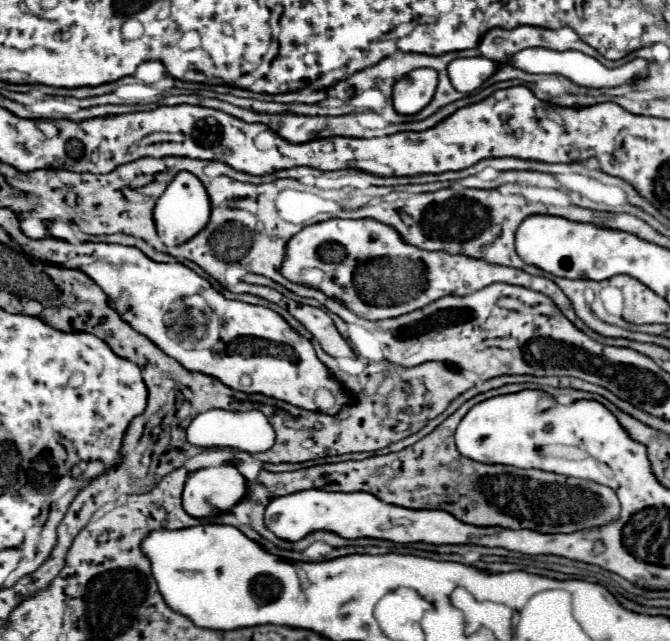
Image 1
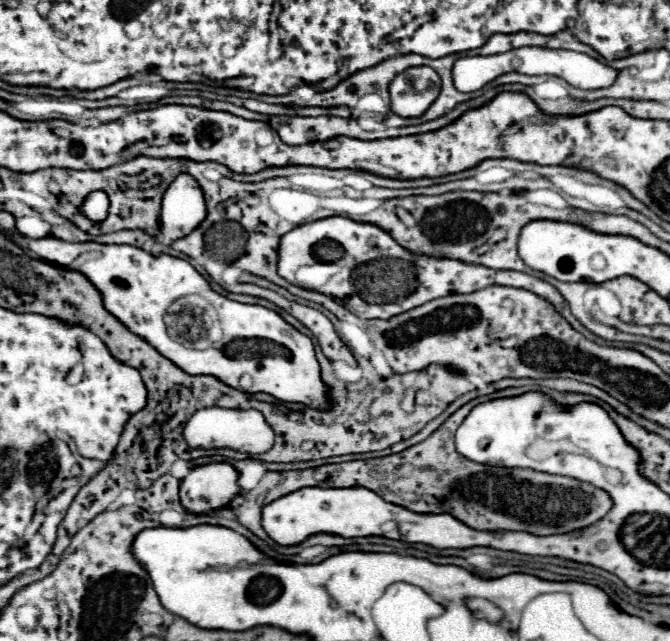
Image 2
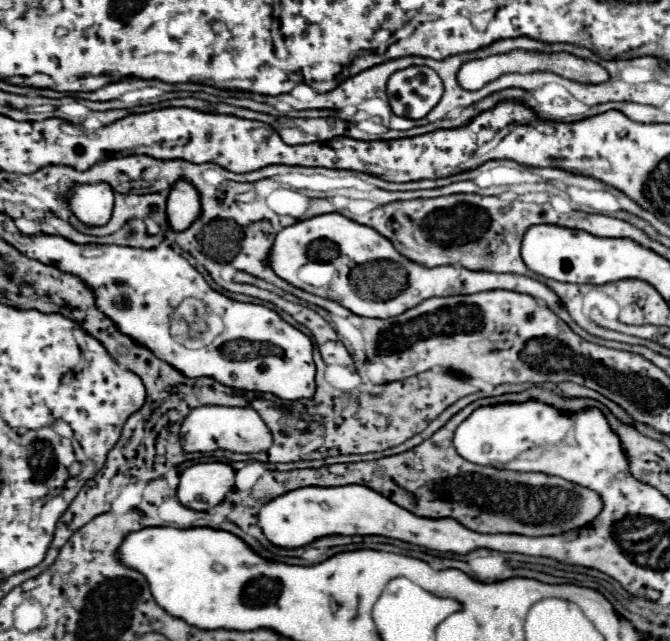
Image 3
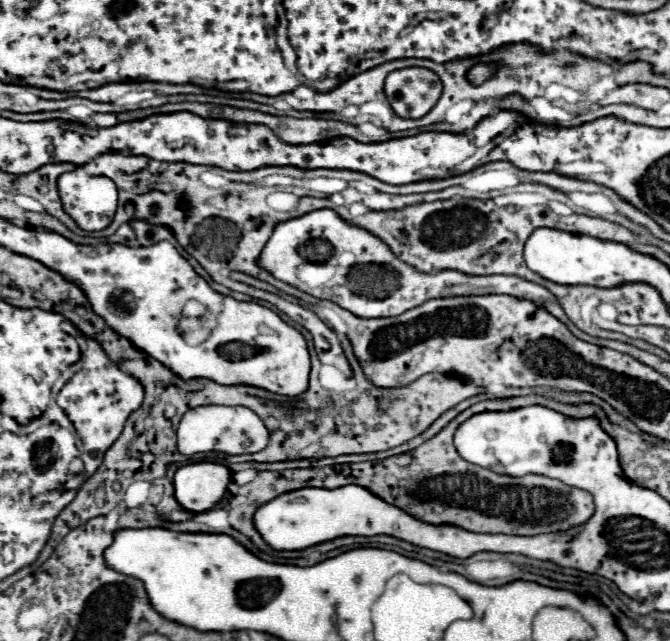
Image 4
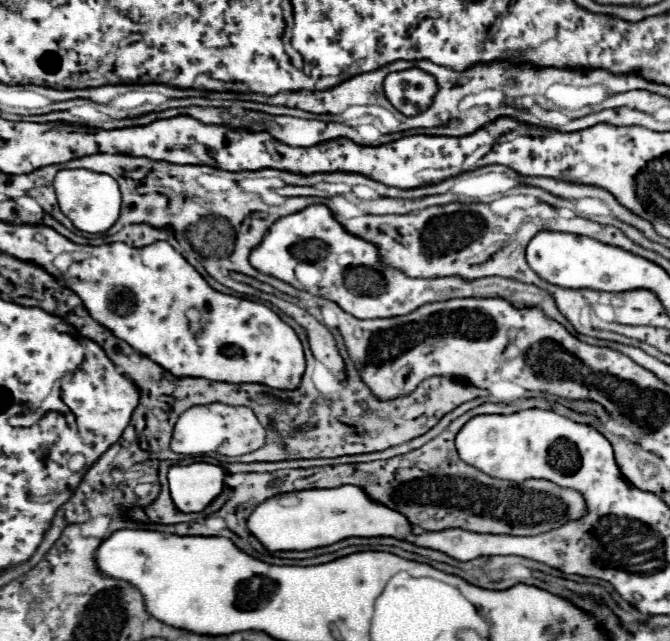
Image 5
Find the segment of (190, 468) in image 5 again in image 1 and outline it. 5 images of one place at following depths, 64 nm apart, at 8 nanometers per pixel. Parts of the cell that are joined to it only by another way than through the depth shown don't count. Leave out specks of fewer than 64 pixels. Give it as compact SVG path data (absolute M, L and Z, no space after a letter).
M226 464L214 468L200 468L194 474L190 474L182 492L182 504L190 516L210 518L216 516L216 512L230 512L244 496L246 496L246 478L238 472L236 466Z

